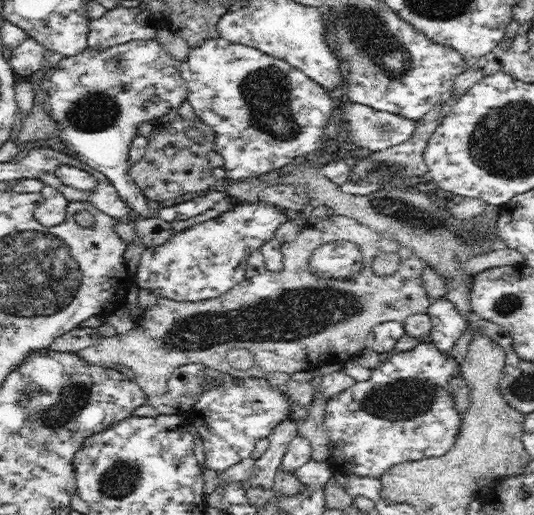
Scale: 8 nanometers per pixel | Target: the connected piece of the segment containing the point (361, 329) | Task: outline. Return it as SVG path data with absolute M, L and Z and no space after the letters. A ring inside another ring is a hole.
M326 215L324 220L307 226L292 242L284 242L280 246L282 252L282 268L271 271L266 268L264 255L260 250L252 252L247 263L247 270L242 281L220 296L201 300L200 302L180 302L166 297L158 297L157 303L136 319L134 327L124 334L101 337L99 342L77 350L84 362L94 366L116 370L120 366L130 368L134 381L141 386L146 396L160 397L166 393L169 378L177 368L190 363L200 363L209 367L230 372L230 365L225 359L232 347L245 348L254 353L254 368L252 376L262 376L262 372L275 370L294 374L298 371L312 371L331 362L354 361L362 352L366 336L371 328L379 322L403 322L413 314L426 313L431 304L427 292L419 279L419 274L427 267L424 261L412 255L410 249L401 250L400 245L374 232L371 228L360 224L352 217L344 215ZM338 240L354 242L363 255L362 270L350 280L320 279L314 276L307 267L312 250L318 246ZM398 252L400 264L395 270L389 271L388 276L380 276L374 272L374 258L388 256L388 253Z

